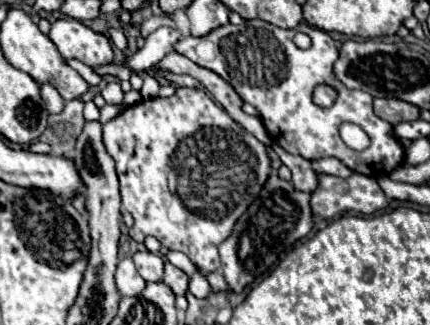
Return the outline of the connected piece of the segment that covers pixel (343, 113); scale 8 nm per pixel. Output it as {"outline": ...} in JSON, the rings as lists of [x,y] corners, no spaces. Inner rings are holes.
{"outline":[[[261,19],[245,21],[243,25],[229,23],[213,29],[205,37],[183,37],[173,49],[229,81],[245,103],[257,107],[269,135],[289,153],[301,155],[309,161],[337,157],[351,171],[371,177],[389,175],[401,167],[405,159],[403,145],[389,135],[393,127],[373,113],[373,97],[365,91],[341,87],[341,83],[333,79],[333,63],[337,61],[335,41],[325,31],[311,27],[305,21],[293,29],[281,29]],[[299,31],[311,37],[309,49],[299,49],[293,43],[295,33]],[[317,85],[329,85],[335,89],[337,99],[329,109],[315,105],[313,89]],[[345,121],[359,125],[371,137],[371,145],[365,151],[353,151],[341,141],[339,125]]]}

